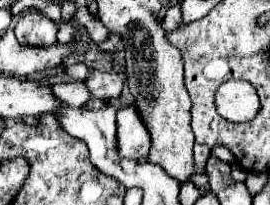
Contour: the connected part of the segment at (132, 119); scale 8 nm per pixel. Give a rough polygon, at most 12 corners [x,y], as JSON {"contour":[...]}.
{"contour":[[136,104],[118,110],[118,152],[142,158],[152,146]]}

